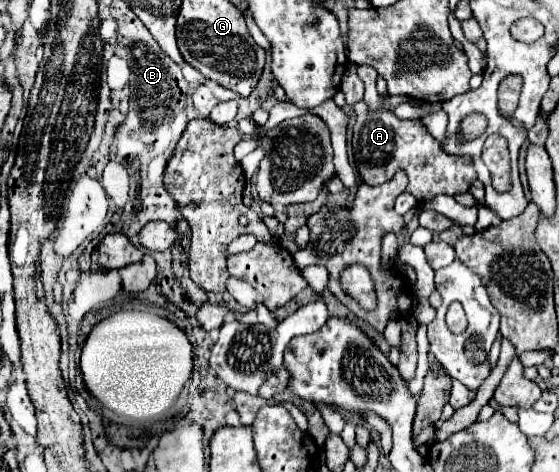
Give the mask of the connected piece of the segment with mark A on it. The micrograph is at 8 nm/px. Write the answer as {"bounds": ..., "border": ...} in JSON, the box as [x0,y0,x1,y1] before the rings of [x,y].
{"bounds":[353,102,477,202],"border":[[[357,102],[355,112],[357,122],[353,126],[353,152],[355,166],[365,184],[383,184],[395,174],[395,170],[403,170],[409,178],[407,192],[413,194],[418,202],[429,202],[439,194],[455,196],[467,192],[477,180],[471,158],[443,152],[421,120],[401,120],[393,112],[369,112],[365,102]]]}

